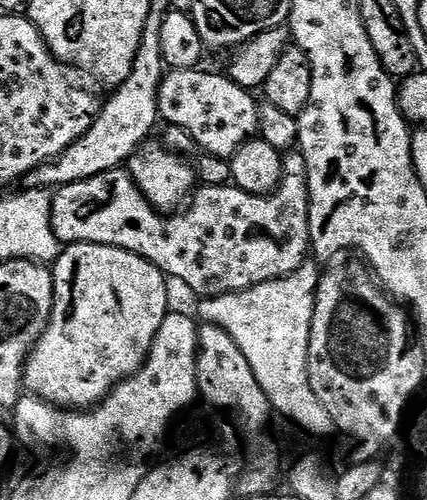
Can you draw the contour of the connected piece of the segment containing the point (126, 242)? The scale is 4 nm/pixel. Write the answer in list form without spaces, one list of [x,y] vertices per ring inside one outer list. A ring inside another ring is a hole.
[[[295,150],[285,157],[282,165],[282,180],[278,183],[278,189],[275,192],[269,192],[267,196],[257,196],[248,194],[244,190],[222,184],[210,184],[207,188],[199,187],[197,191],[189,197],[188,205],[190,209],[187,212],[175,211],[173,214],[163,214],[159,209],[153,208],[144,198],[144,194],[136,186],[136,182],[131,178],[129,171],[125,167],[113,168],[104,174],[96,174],[92,178],[84,178],[80,182],[72,182],[64,187],[57,189],[53,193],[51,202],[51,226],[55,231],[59,245],[68,244],[99,244],[100,246],[112,246],[113,248],[123,248],[156,266],[161,270],[163,276],[171,281],[179,280],[186,288],[191,288],[198,295],[198,298],[209,298],[212,296],[226,296],[229,292],[243,292],[252,286],[260,286],[269,280],[279,280],[285,276],[290,276],[293,272],[298,272],[300,266],[307,263],[310,251],[310,227],[308,226],[308,210],[310,209],[310,195],[308,194],[308,178],[306,177],[306,163],[302,153]]]

